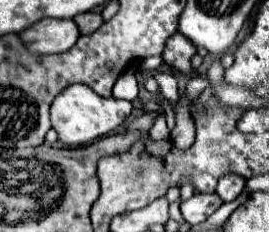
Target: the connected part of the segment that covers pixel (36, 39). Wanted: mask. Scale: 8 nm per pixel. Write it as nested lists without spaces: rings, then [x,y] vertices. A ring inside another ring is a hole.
[[[41,19],[21,33],[23,43],[29,51],[45,53],[63,53],[71,49],[79,39],[79,27],[73,19]]]

